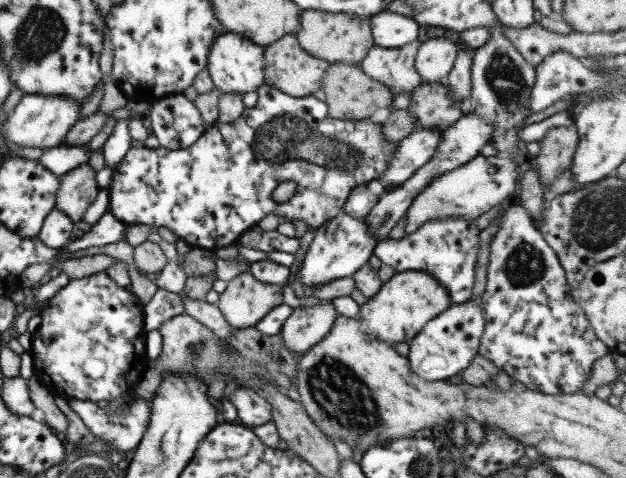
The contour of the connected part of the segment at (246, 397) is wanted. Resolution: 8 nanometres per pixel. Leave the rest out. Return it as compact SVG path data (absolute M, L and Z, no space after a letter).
M230 388L225 394L237 410L236 421L246 427L265 425L272 421L271 405L251 389Z

